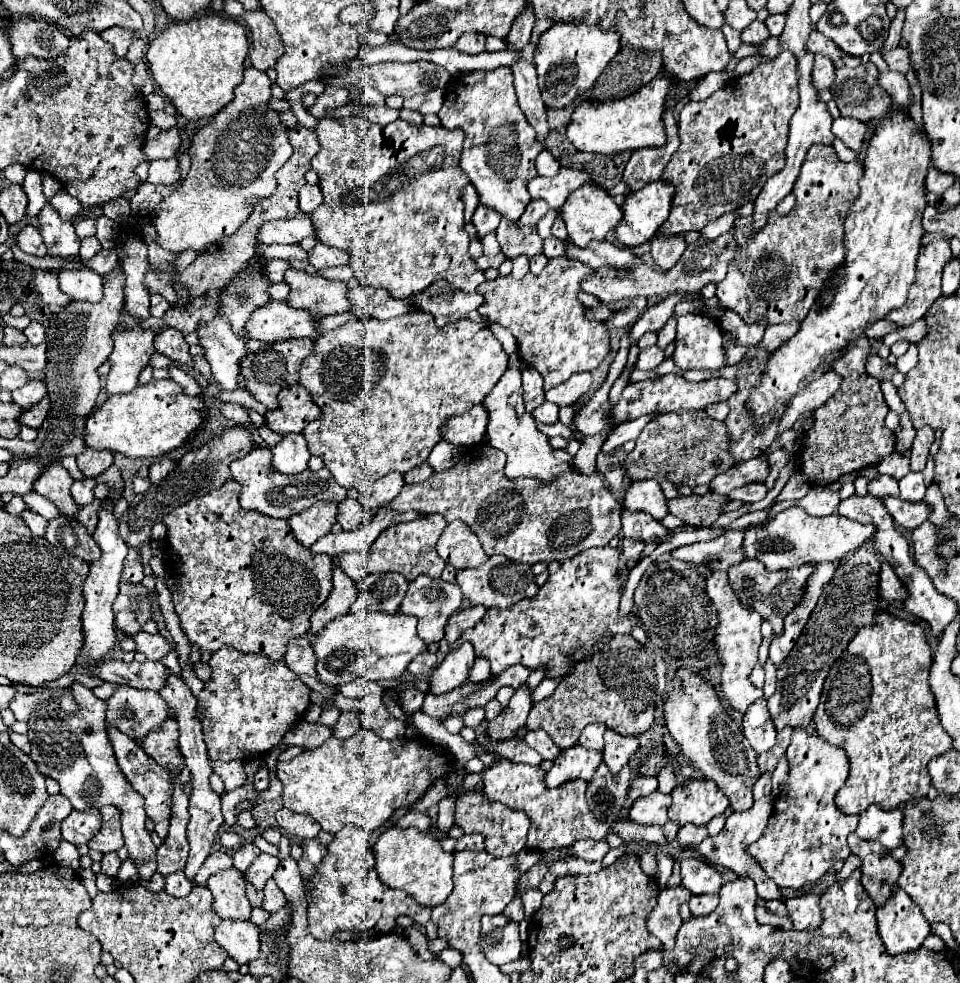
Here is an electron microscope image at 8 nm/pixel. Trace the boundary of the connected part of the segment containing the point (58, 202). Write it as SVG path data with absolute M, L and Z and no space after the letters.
M62 189L62 191L58 191L58 193L50 199L50 205L52 205L52 207L60 213L60 217L62 217L62 219L66 219L66 221L74 219L74 217L76 217L76 213L80 211L80 201L78 201L76 197L68 195L64 189Z

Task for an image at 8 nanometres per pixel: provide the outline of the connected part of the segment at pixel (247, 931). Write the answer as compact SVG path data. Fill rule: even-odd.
M224 919L218 925L214 939L228 953L228 957L240 965L254 961L260 953L260 931L250 921Z

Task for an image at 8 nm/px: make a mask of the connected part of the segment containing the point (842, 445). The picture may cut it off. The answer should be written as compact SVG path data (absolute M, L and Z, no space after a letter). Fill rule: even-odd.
M866 335L850 343L838 361L834 371L842 377L838 391L814 411L814 423L804 431L801 449L801 471L815 485L828 485L838 481L844 473L876 465L894 451L896 435L884 425L888 405L884 403L880 381L870 377L864 369L864 361L870 353L870 341Z

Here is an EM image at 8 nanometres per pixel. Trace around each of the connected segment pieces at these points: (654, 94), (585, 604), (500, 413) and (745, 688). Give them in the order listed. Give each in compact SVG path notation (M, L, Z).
M654 77L648 85L642 85L636 93L622 99L608 101L586 99L574 109L566 125L566 137L578 151L602 155L614 155L642 147L662 147L666 143L662 111L668 93L670 81L666 77Z
M586 549L566 559L534 597L526 597L526 601L518 601L508 609L486 609L482 621L466 629L450 645L450 651L462 643L472 643L476 657L490 661L492 675L512 665L524 665L530 671L546 669L548 679L564 679L578 661L602 651L602 645L612 641L614 635L632 633L630 615L620 615L620 587L620 549Z
M508 369L498 385L486 395L486 401L482 403L484 409L490 413L490 425L486 429L484 441L500 451L506 453L506 475L510 479L516 477L538 477L542 481L554 481L564 471L570 471L572 457L566 451L556 451L548 445L548 437L538 431L536 419L526 413L524 401L522 401L522 371L520 369Z
M716 571L706 579L706 593L718 607L718 617L720 617L720 625L716 627L716 639L714 639L714 643L718 647L720 663L724 663L724 669L720 675L720 689L736 711L744 711L744 709L748 709L748 705L752 705L756 699L760 699L764 695L764 691L756 689L748 679L750 671L756 665L758 647L762 643L762 635L760 635L762 617L756 611L740 605L738 597L734 595L732 587L728 585L728 575L724 571Z

